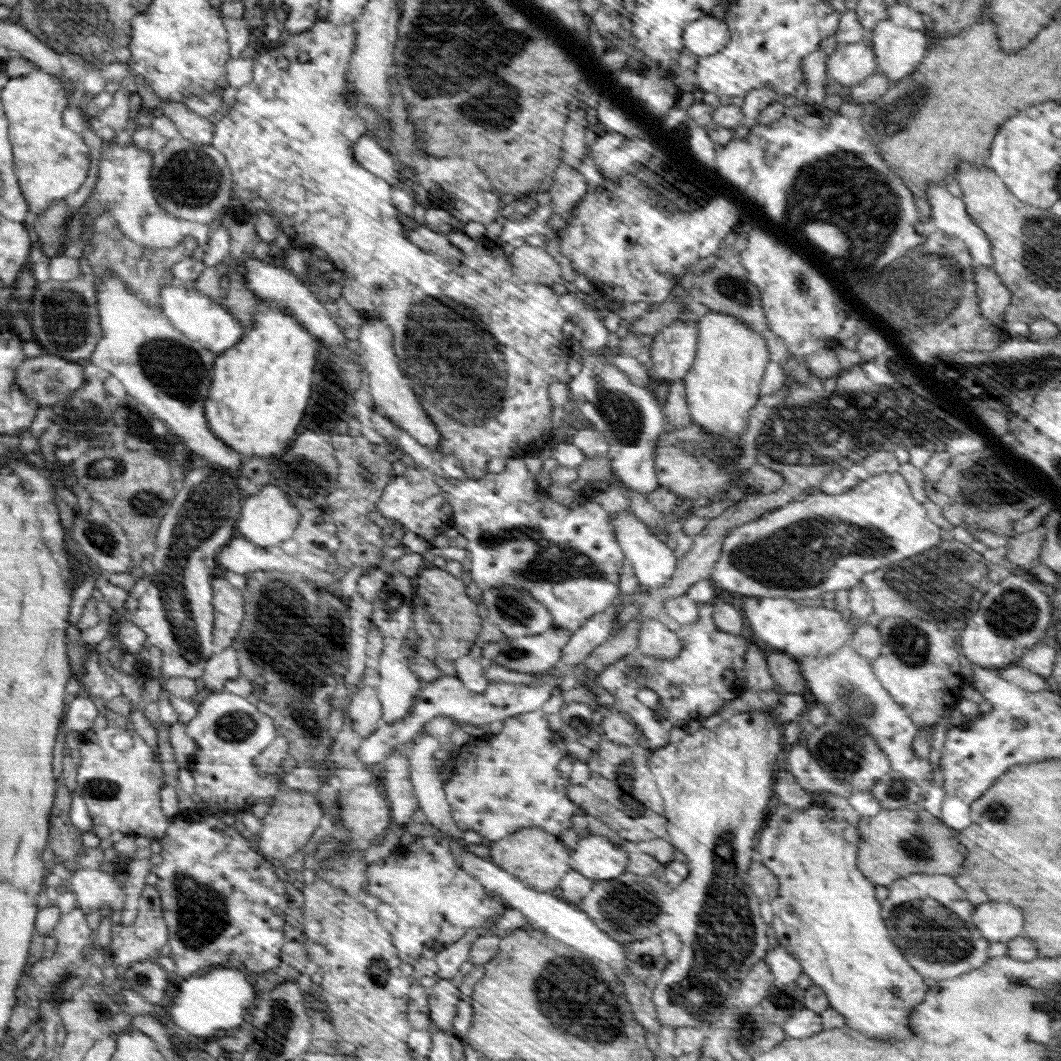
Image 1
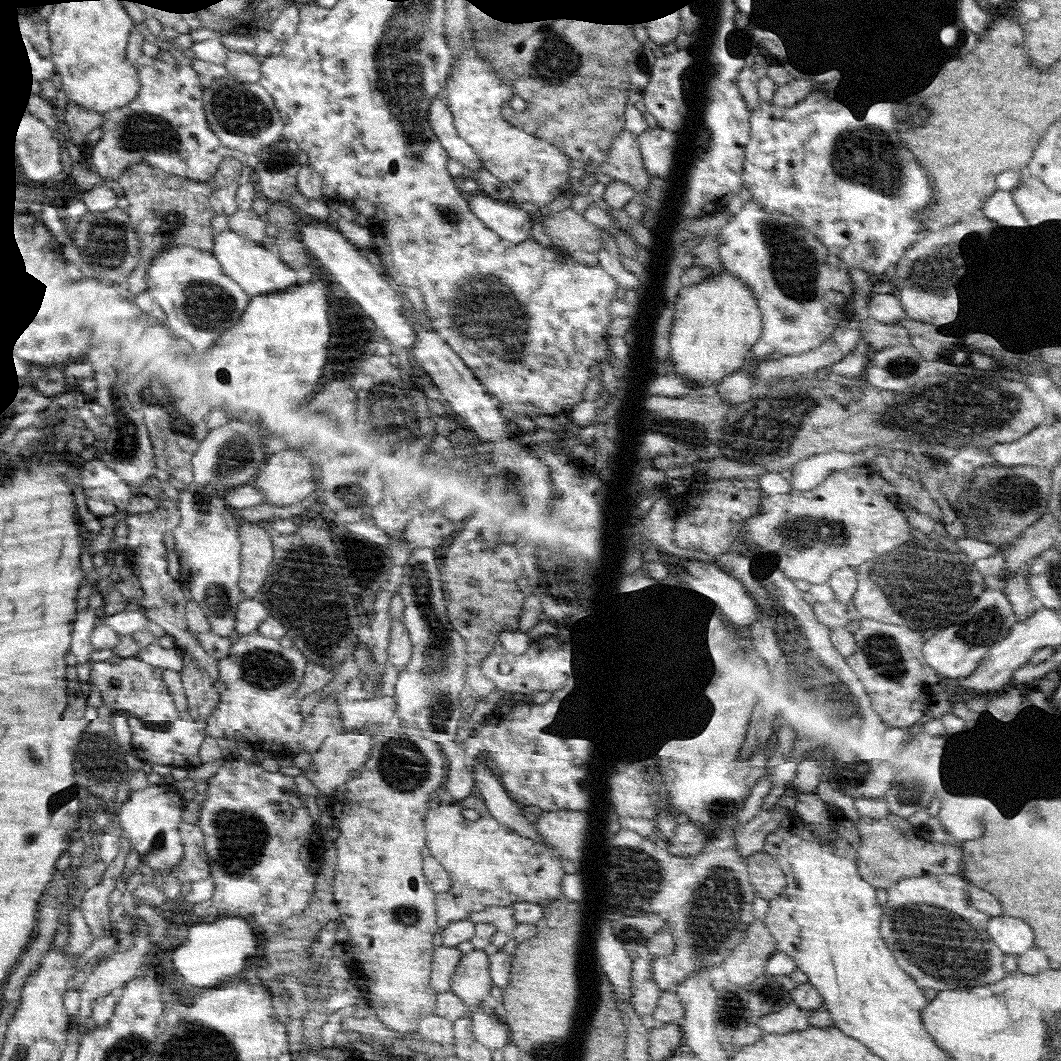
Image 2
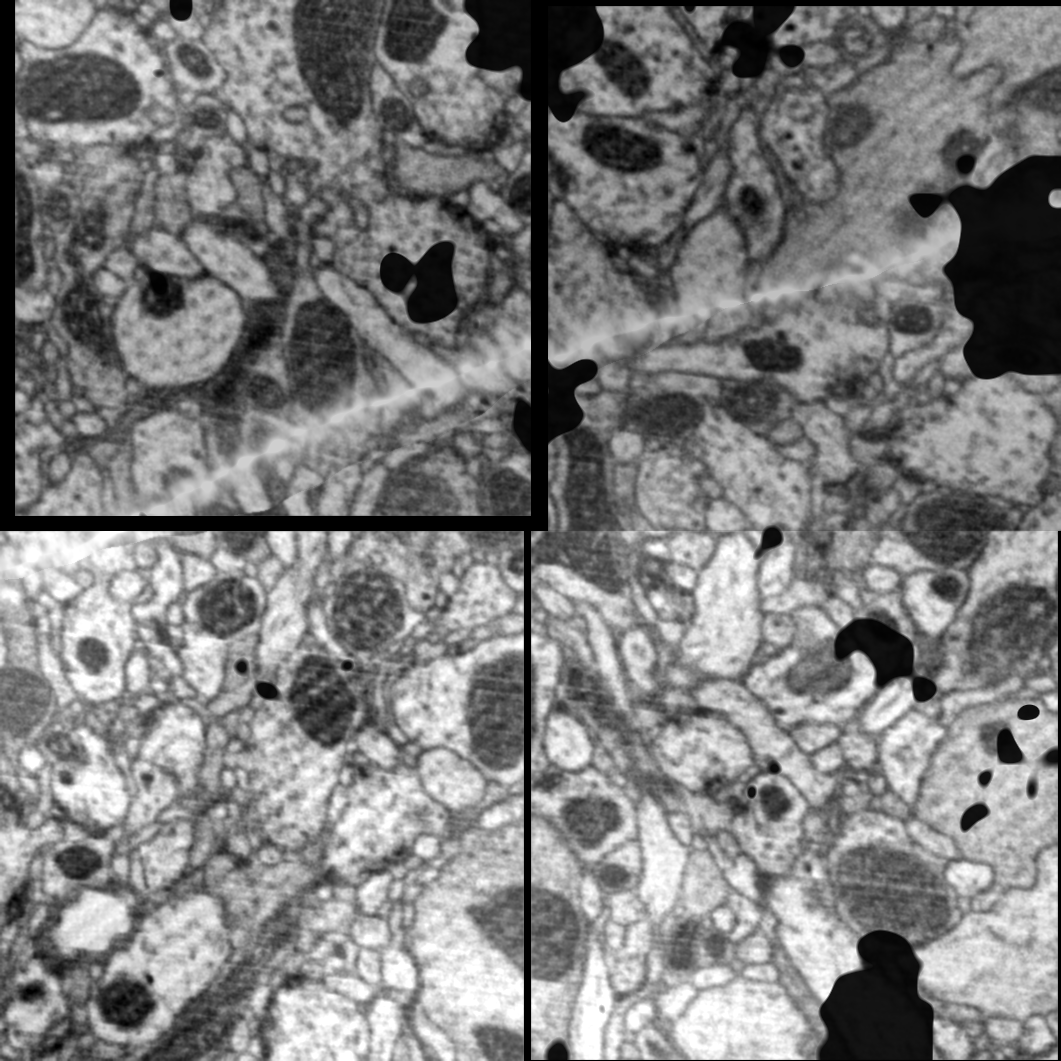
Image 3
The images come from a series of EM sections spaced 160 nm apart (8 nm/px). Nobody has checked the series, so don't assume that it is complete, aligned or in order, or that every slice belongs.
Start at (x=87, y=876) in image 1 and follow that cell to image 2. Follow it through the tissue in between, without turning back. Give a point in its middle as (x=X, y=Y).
(x=152, y=817)

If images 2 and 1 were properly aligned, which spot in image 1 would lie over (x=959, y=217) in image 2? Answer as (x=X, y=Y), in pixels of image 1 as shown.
(x=922, y=233)

